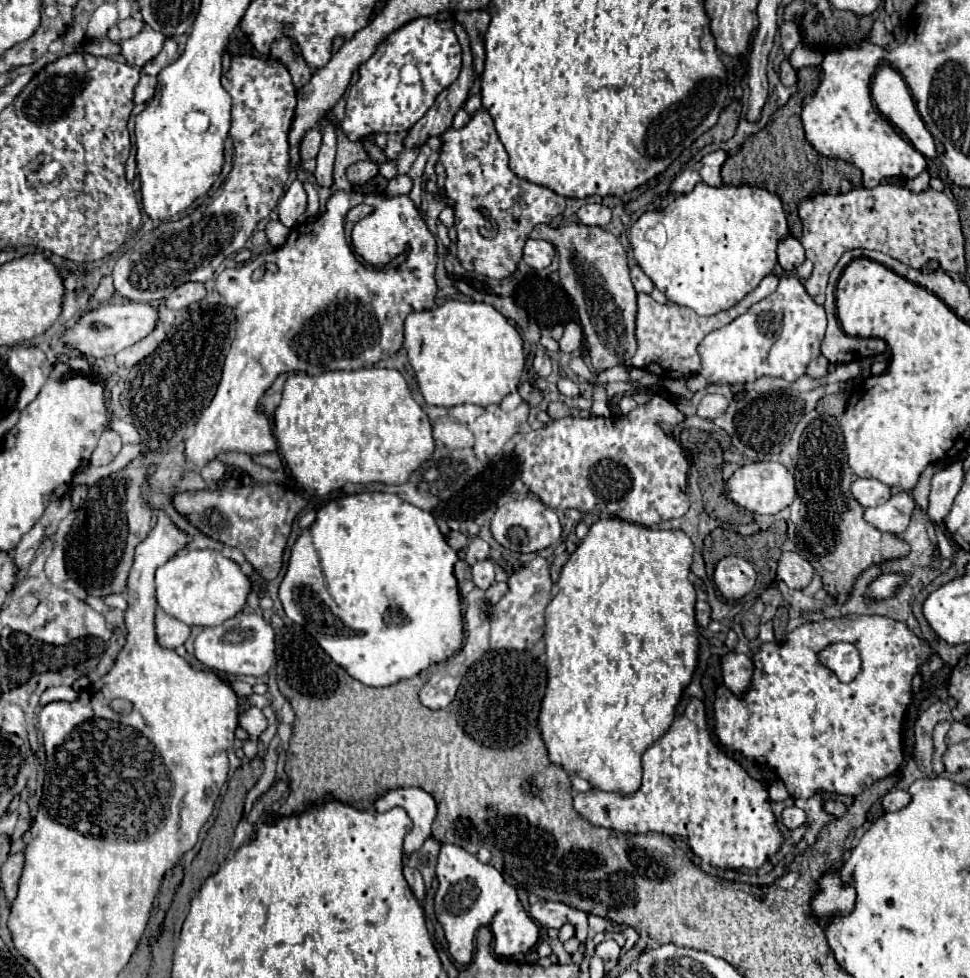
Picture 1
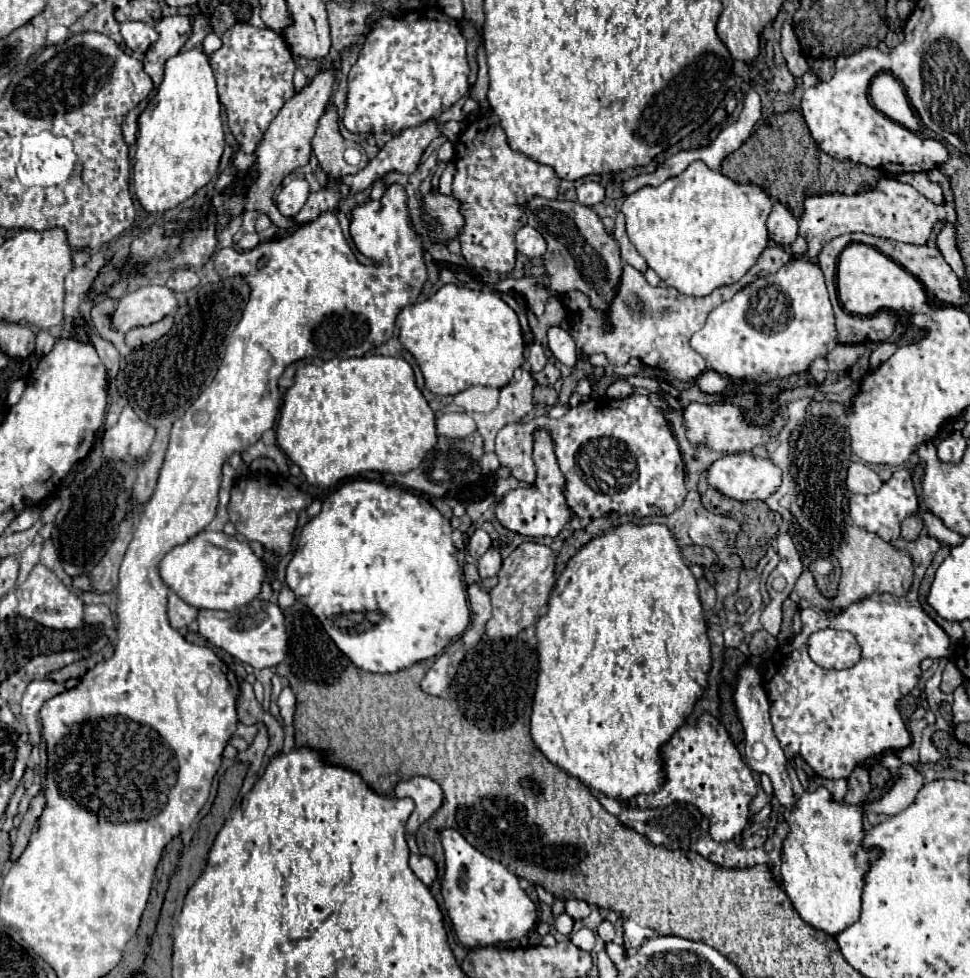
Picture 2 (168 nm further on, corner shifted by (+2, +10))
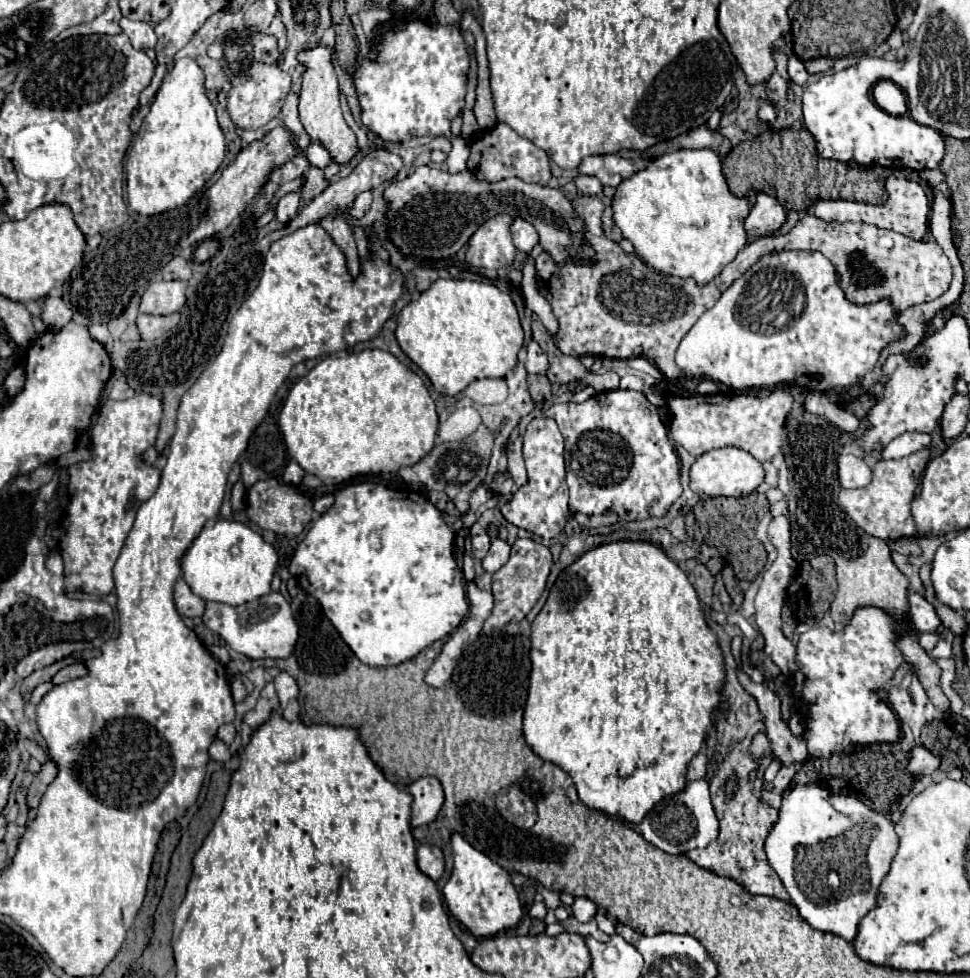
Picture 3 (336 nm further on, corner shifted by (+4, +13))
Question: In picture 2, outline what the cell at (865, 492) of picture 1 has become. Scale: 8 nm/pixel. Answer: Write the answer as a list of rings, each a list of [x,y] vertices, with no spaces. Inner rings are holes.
[[[851,463],[849,465],[849,475],[847,475],[847,489],[851,493],[875,493],[881,489],[883,481],[877,475],[875,469],[871,469],[865,463]]]

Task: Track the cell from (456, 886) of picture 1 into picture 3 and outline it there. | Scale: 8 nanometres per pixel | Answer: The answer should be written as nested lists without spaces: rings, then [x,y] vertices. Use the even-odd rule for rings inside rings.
[[[459,834],[451,838],[453,848],[453,874],[443,888],[443,896],[447,902],[449,912],[465,924],[473,936],[487,938],[495,936],[497,932],[515,926],[523,916],[523,906],[519,902],[519,894],[509,880],[507,870],[487,858],[483,852],[475,850],[469,842],[465,842]]]

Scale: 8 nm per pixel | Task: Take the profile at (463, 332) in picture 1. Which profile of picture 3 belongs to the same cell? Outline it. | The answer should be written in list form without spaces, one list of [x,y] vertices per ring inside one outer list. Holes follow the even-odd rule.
[[[435,280],[397,316],[395,338],[401,350],[427,374],[435,390],[455,396],[473,380],[503,378],[517,366],[523,330],[509,294],[475,280]]]

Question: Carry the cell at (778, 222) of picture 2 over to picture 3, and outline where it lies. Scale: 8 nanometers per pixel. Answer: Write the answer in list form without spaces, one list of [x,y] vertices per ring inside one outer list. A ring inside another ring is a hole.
[[[757,194],[755,204],[743,224],[747,236],[753,240],[757,236],[773,234],[775,230],[781,228],[783,222],[785,222],[785,208],[777,202],[777,198],[769,194]]]

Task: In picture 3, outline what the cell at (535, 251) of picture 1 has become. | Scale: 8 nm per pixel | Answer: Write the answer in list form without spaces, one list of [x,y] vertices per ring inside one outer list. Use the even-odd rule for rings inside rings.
[[[515,218],[511,224],[511,236],[513,236],[513,244],[517,250],[521,252],[531,252],[533,246],[539,242],[539,234],[537,230],[523,218]]]

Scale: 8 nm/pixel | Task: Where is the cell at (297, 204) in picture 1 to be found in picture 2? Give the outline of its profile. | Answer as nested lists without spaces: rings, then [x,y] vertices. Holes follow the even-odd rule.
[[[293,179],[283,185],[277,195],[277,207],[283,215],[295,217],[309,197],[309,185],[305,179]]]

